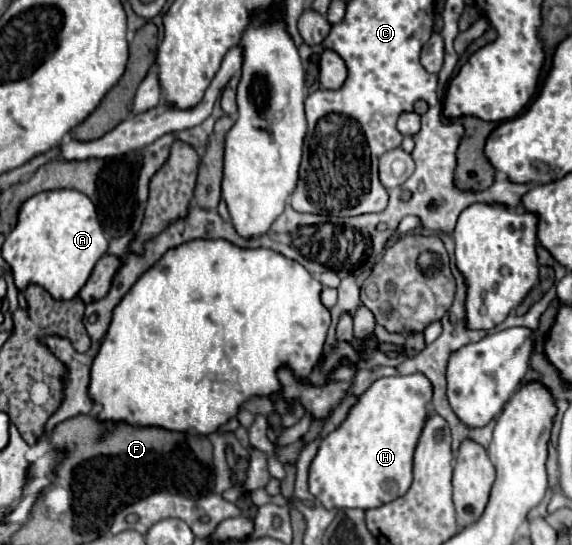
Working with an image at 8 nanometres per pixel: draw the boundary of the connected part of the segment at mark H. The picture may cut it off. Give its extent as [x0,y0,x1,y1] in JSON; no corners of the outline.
[309,375,431,509]

